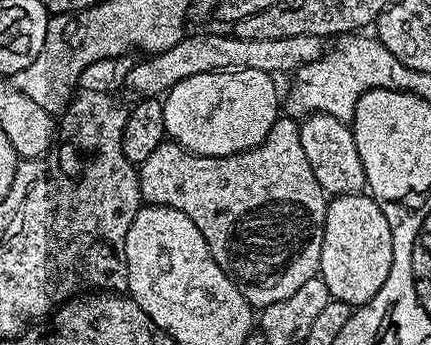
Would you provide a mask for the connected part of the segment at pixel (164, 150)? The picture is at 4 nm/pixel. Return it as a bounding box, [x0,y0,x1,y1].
[137,116,329,310]

